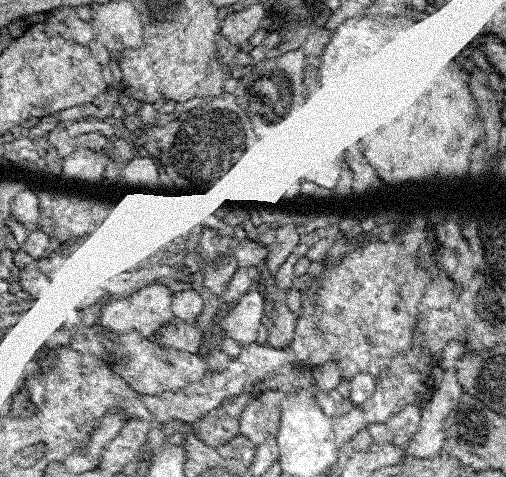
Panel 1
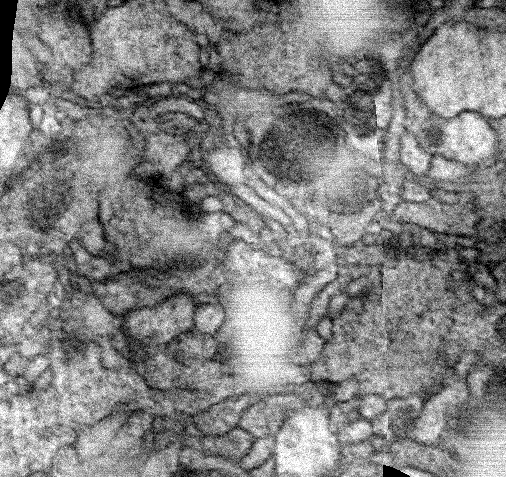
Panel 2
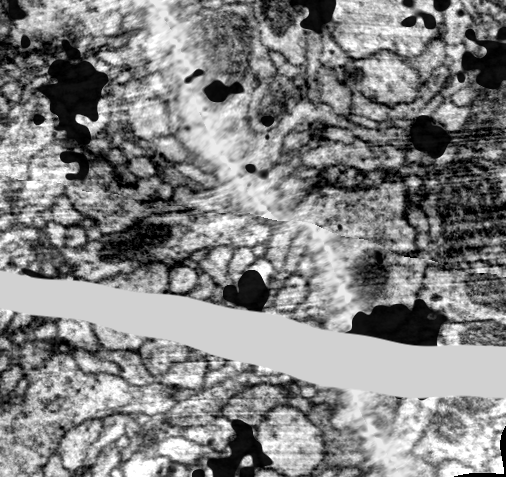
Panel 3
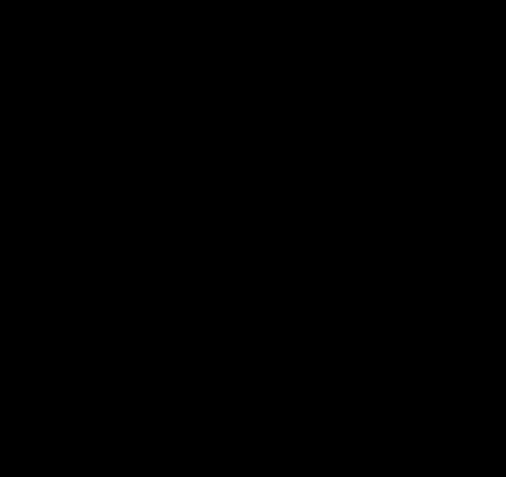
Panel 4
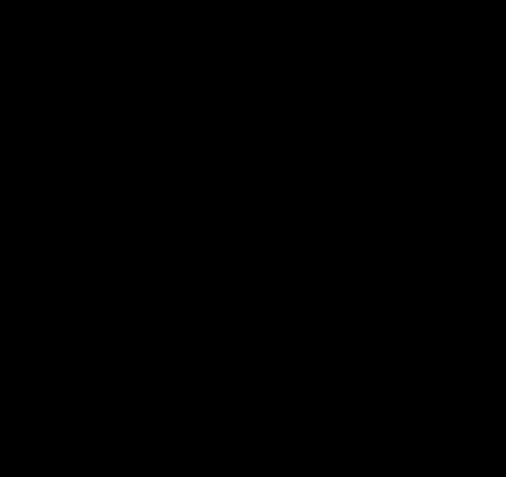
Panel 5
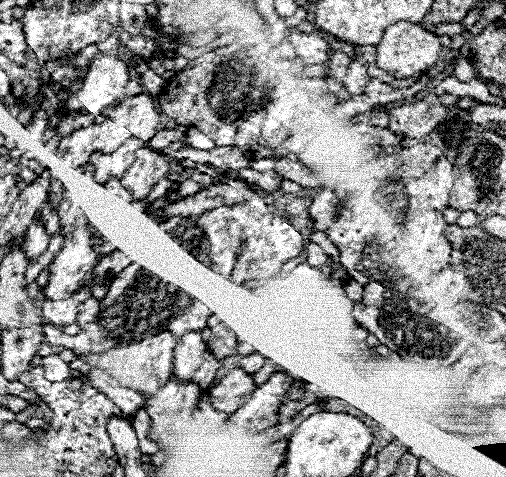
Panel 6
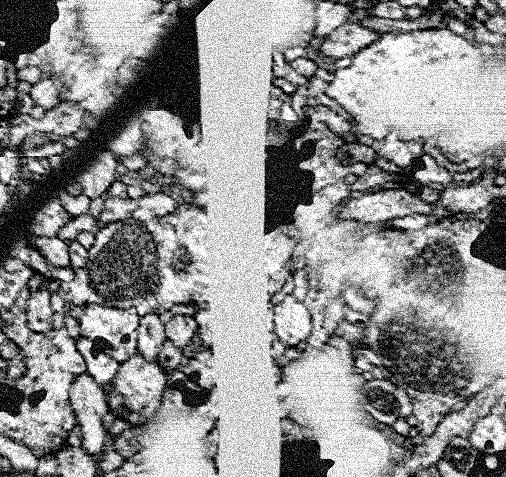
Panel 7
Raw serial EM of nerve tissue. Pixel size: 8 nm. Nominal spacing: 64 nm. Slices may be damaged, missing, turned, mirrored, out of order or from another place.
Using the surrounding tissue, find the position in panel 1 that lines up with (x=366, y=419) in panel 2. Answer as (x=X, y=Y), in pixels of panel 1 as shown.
(x=358, y=406)

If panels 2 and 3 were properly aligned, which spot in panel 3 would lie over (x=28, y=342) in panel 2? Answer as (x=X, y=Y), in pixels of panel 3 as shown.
(x=2, y=352)

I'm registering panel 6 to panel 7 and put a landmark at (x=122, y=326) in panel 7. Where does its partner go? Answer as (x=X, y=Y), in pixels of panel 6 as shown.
(x=151, y=360)

